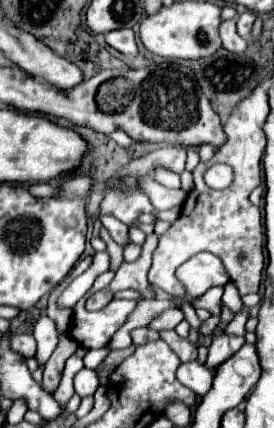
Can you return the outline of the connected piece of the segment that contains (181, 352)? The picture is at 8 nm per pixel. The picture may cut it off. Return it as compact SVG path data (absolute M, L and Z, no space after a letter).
M175 330L160 331L160 338L170 345L170 349L180 357L180 361L186 363L186 361L196 359L196 355L198 355L196 345L192 345L188 339L182 339Z

